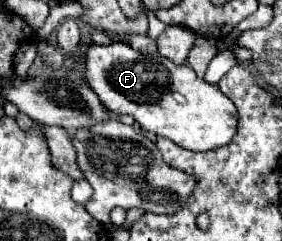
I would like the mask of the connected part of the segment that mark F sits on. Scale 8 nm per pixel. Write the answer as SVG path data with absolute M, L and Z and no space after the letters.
M127 43L91 45L87 51L85 81L111 113L131 115L141 129L167 137L189 151L209 151L227 145L237 133L239 113L217 85L199 79L189 65L173 65L159 53L141 53Z

